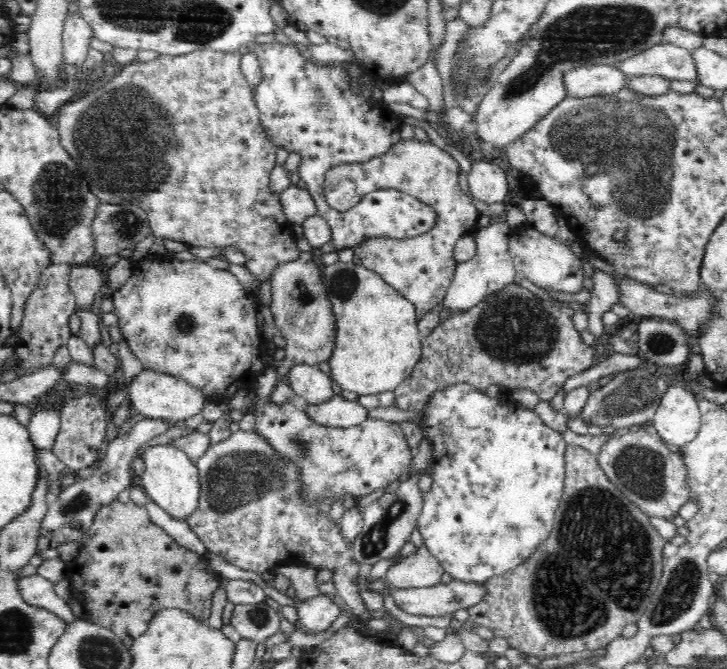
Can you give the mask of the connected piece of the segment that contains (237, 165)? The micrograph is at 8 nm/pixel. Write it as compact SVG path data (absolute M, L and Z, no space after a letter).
M198 49L188 54L164 55L160 60L146 64L150 72L142 82L128 81L128 66L122 68L118 76L114 76L107 85L96 86L93 96L85 96L80 100L69 101L57 108L56 132L57 141L77 166L81 177L86 181L89 191L101 204L116 204L117 206L138 206L146 211L148 226L152 236L176 240L188 247L216 248L218 246L237 246L243 252L246 261L244 265L260 281L268 280L270 273L283 262L296 260L300 250L296 247L295 228L288 225L288 220L280 212L278 195L272 194L268 188L269 174L274 168L275 148L269 145L265 136L259 132L255 122L255 110L251 104L251 87L248 79L240 72L240 54L219 52L212 49Z

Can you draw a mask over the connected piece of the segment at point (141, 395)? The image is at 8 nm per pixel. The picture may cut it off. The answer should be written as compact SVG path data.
M140 370L128 386L127 404L133 414L164 421L185 421L190 416L201 412L202 405L207 400L197 390L169 374L153 370Z

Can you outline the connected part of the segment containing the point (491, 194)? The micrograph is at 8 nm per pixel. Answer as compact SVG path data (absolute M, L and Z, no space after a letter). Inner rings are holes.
M489 158L475 160L467 174L472 196L488 205L502 203L507 195L504 169Z

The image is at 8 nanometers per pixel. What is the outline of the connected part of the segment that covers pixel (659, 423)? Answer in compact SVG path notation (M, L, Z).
M678 382L667 384L660 395L660 403L658 403L658 408L656 408L656 412L654 412L654 416L651 419L654 422L652 431L661 440L676 446L696 438L701 418L697 403L698 397L698 395L691 393Z

